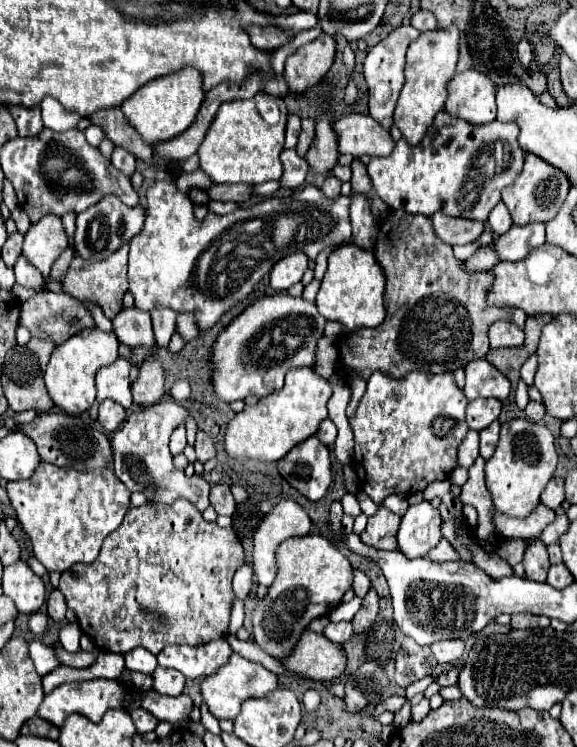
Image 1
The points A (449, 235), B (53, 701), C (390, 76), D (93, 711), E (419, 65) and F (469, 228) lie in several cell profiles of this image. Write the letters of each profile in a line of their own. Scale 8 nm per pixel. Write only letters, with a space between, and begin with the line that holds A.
A F
B D
C
E

